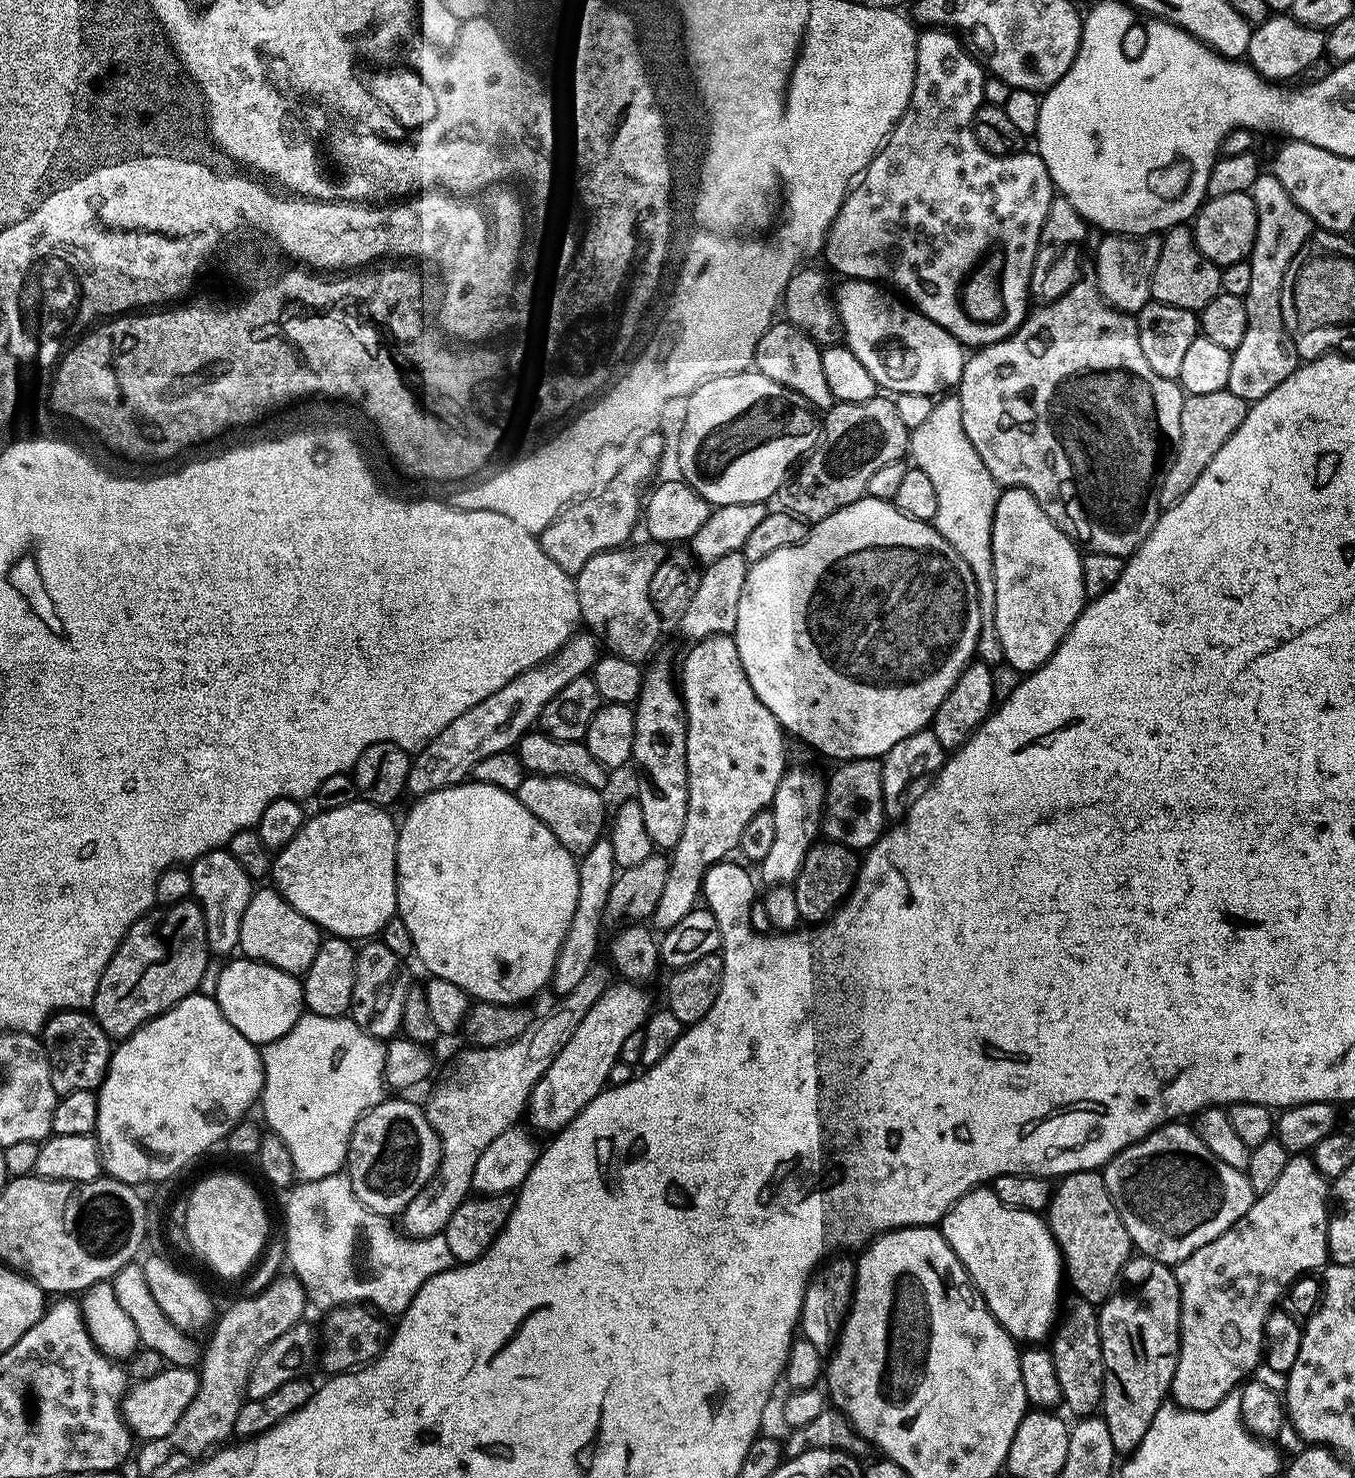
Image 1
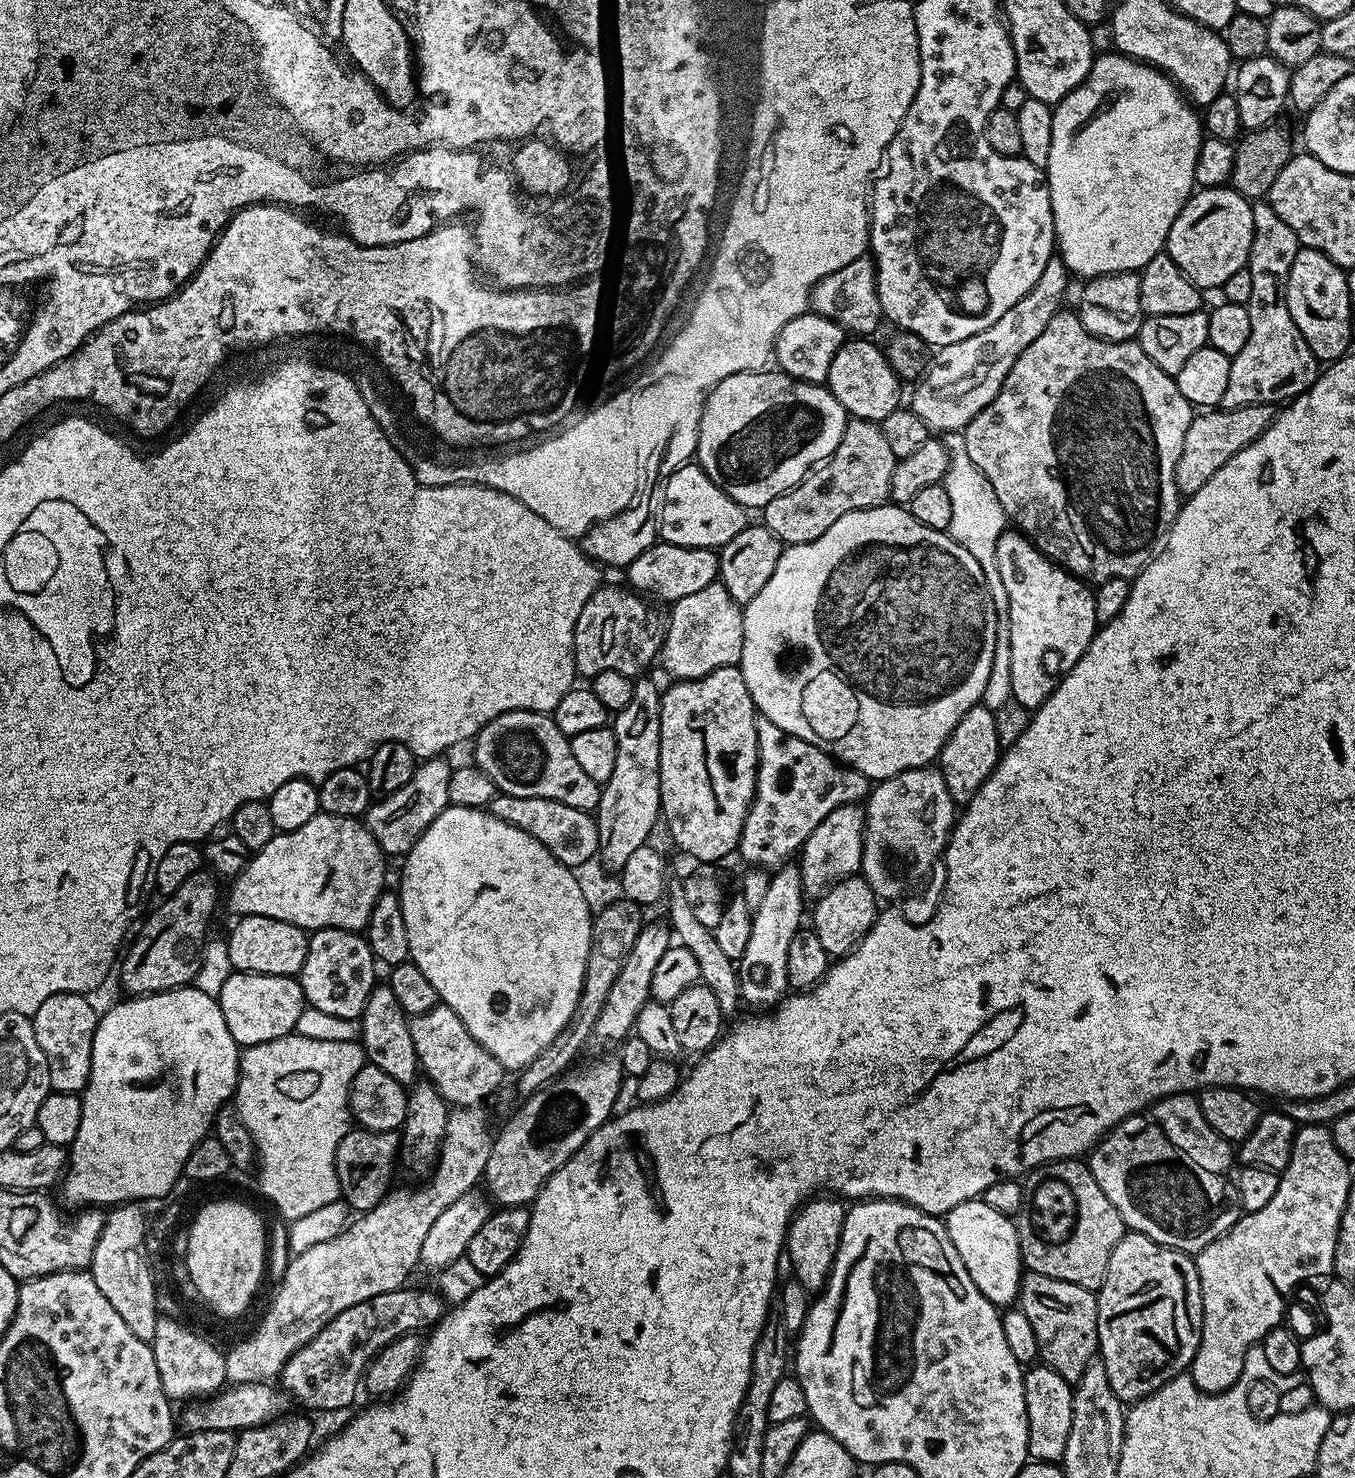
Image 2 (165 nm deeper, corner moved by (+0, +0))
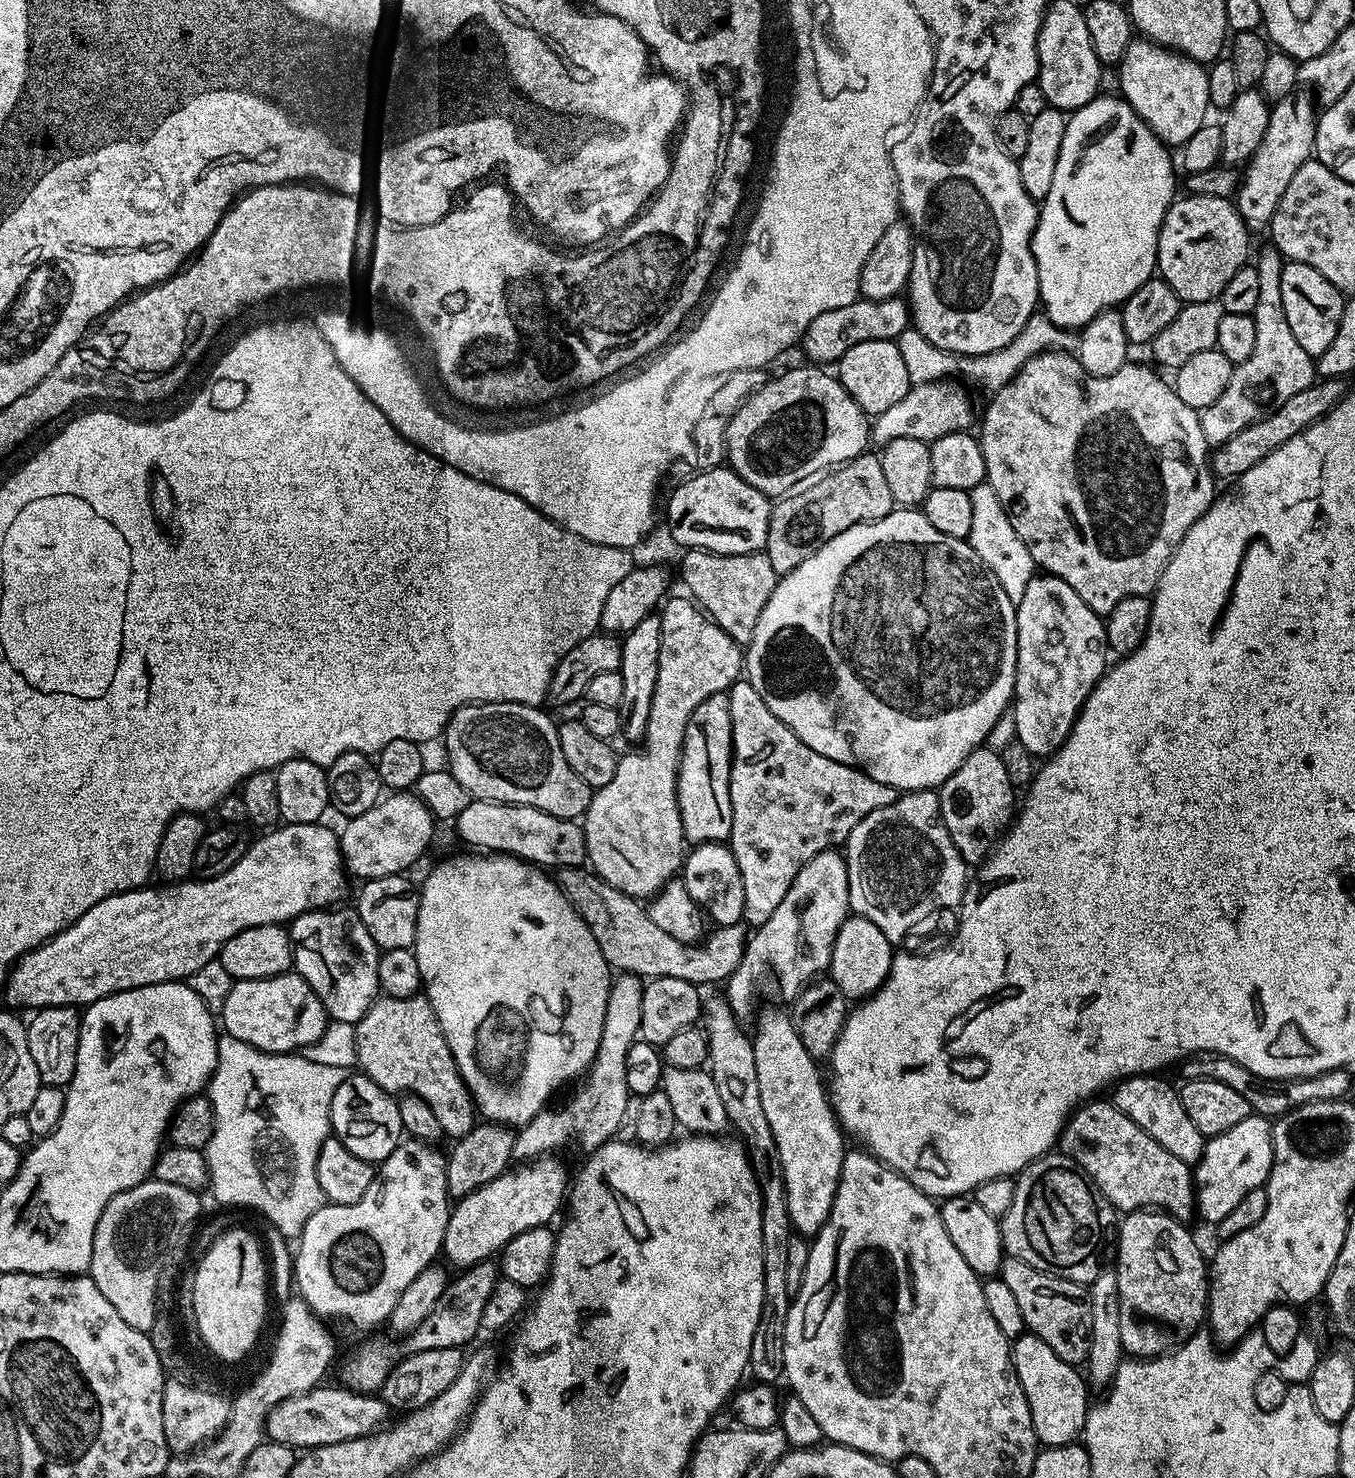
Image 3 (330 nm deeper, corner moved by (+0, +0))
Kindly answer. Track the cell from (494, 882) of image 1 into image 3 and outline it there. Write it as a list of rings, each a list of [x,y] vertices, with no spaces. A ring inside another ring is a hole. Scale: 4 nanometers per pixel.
[[[507,854],[468,855],[472,856],[456,856],[453,860],[442,861],[425,878],[424,888],[422,884],[419,889],[420,909],[414,951],[418,958],[420,982],[434,1010],[436,1021],[440,1023],[442,1034],[450,1046],[450,1054],[454,1054],[460,1077],[464,1079],[464,1084],[472,1095],[477,1113],[485,1121],[495,1122],[500,1126],[523,1126],[544,1111],[555,1088],[562,1087],[567,1080],[572,1080],[575,1076],[580,1078],[587,1073],[598,1050],[598,1042],[602,1038],[602,1022],[606,1018],[606,1002],[612,989],[614,972],[603,957],[589,926],[547,871]]]

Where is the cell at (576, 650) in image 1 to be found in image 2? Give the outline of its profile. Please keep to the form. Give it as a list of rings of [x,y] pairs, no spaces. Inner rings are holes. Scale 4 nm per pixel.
[[[433,758],[417,763],[410,782],[406,782],[406,786],[402,786],[402,790],[394,790],[394,794],[377,799],[369,807],[366,813],[366,827],[378,842],[378,846],[383,850],[385,857],[392,858],[392,856],[397,856],[397,858],[403,858],[407,856],[408,851],[414,846],[414,842],[418,842],[420,835],[430,826],[430,822],[434,822],[434,818],[438,818],[438,814],[442,814],[442,810],[449,807],[449,771],[450,764],[447,764],[444,758]]]

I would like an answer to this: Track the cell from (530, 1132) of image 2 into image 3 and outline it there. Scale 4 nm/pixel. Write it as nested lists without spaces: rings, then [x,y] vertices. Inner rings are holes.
[[[545,1154],[535,1160],[517,1163],[498,1178],[486,1182],[486,1186],[459,1197],[448,1214],[443,1259],[448,1259],[456,1270],[467,1270],[495,1257],[510,1238],[518,1238],[518,1234],[525,1230],[551,1225],[556,1211],[565,1207],[570,1192],[570,1172],[568,1176],[563,1162],[556,1158]]]

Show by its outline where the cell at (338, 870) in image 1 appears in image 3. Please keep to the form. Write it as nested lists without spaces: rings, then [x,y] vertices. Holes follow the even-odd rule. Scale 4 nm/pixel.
[[[324,824],[273,827],[265,831],[261,840],[253,839],[246,854],[226,874],[218,874],[209,880],[187,878],[168,882],[165,888],[145,886],[133,892],[119,892],[107,896],[102,902],[90,906],[82,918],[78,918],[58,935],[32,952],[21,956],[12,966],[4,984],[4,1000],[9,1009],[53,1008],[54,1006],[87,1006],[126,990],[134,990],[151,984],[170,984],[187,981],[194,970],[217,959],[226,942],[242,930],[267,924],[287,925],[304,912],[316,908],[339,905],[344,896],[344,857],[340,855],[340,842],[335,831],[323,828]]]

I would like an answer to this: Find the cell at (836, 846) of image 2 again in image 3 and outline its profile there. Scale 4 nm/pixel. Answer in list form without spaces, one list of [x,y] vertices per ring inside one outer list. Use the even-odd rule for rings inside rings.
[[[829,850],[814,854],[814,858],[802,866],[794,882],[790,882],[790,890],[786,890],[786,898],[778,902],[778,910],[774,910],[774,914],[747,937],[744,956],[726,981],[726,999],[736,1016],[747,1018],[753,1015],[757,1007],[756,991],[771,968],[776,975],[776,988],[788,1002],[795,1001],[809,984],[828,972],[834,938],[838,938],[842,922],[850,915],[848,862],[838,853]]]

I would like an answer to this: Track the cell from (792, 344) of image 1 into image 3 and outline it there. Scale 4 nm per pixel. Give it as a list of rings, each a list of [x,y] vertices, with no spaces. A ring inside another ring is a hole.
[[[859,298],[848,306],[838,306],[838,310],[826,310],[826,314],[818,314],[814,322],[802,337],[804,352],[809,361],[820,366],[835,365],[850,350],[850,346],[858,346],[858,342],[874,342],[875,340],[896,340],[903,331],[910,327],[910,309],[903,299],[865,300]]]

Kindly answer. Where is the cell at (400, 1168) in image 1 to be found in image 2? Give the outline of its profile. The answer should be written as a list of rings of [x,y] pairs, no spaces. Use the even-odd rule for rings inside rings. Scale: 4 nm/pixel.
[[[348,1131],[342,1142],[338,1142],[336,1155],[336,1173],[343,1203],[356,1214],[363,1214],[378,1206],[393,1187],[392,1175],[396,1172],[396,1164],[398,1168],[401,1156],[402,1145],[396,1132]]]

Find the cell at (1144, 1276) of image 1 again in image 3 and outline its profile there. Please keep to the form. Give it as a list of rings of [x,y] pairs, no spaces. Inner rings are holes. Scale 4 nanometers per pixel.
[[[1159,1210],[1130,1212],[1119,1221],[1118,1235],[1114,1240],[1114,1271],[1118,1278],[1122,1346],[1129,1357],[1162,1356],[1195,1336],[1205,1323],[1210,1268],[1206,1260],[1200,1257],[1200,1248],[1196,1245],[1195,1238],[1188,1233],[1188,1227],[1187,1223],[1175,1220],[1167,1212]]]

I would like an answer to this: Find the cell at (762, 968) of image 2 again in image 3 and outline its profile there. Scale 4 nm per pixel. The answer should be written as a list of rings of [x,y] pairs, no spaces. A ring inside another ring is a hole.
[[[762,1008],[760,1017],[759,1012],[755,1017],[756,1032],[751,1033],[758,1095],[762,1097],[766,1122],[770,1122],[770,1134],[774,1134],[790,1222],[801,1237],[812,1238],[830,1218],[842,1174],[846,1136],[832,1109],[825,1077],[820,1077],[817,1061],[802,1046],[791,1015],[785,1009],[783,1012],[780,1008]]]

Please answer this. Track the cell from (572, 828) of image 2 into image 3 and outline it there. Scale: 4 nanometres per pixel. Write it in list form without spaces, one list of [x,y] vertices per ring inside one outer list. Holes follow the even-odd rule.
[[[472,798],[469,799],[466,810],[456,816],[454,827],[457,834],[472,847],[469,849],[515,856],[518,860],[548,870],[578,868],[588,858],[584,829],[576,820],[558,818],[534,806],[499,804],[493,800]]]

